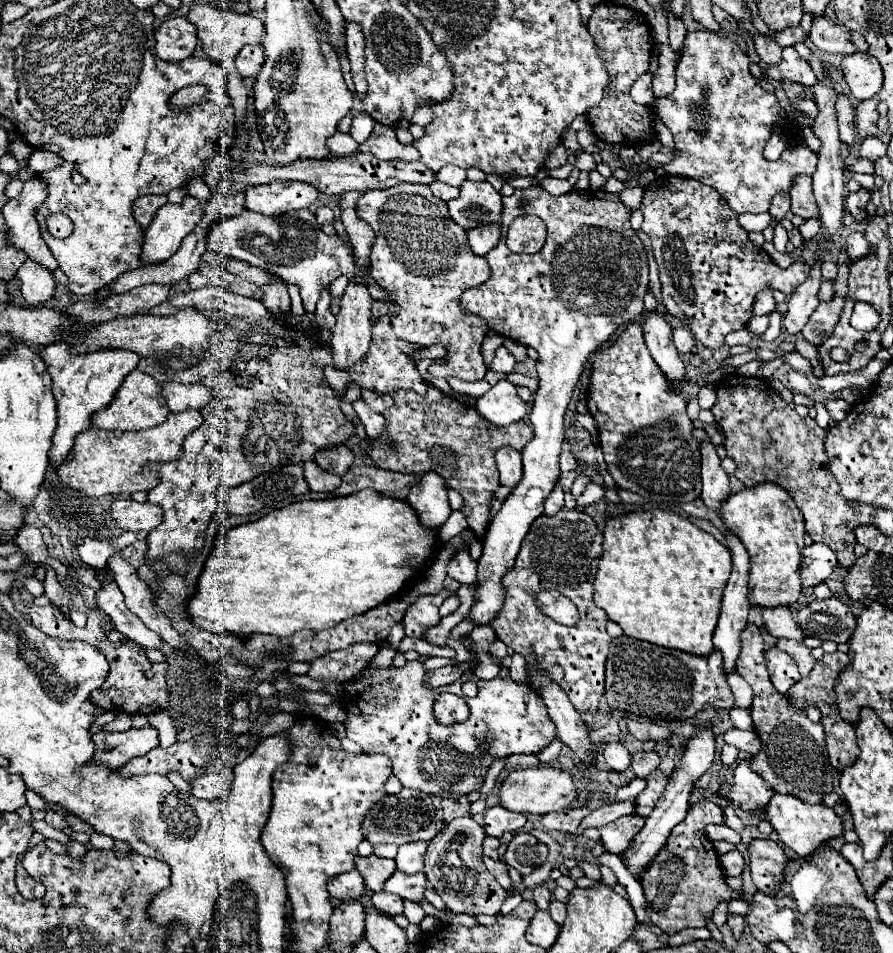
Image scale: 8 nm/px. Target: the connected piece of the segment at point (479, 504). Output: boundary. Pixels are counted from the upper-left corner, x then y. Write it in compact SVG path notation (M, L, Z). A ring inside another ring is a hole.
M428 384L426 396L420 396L414 390L396 390L392 392L392 398L394 404L384 412L386 432L370 442L368 456L378 468L390 472L416 476L436 472L446 480L446 486L462 494L464 506L460 510L468 520L468 528L478 540L482 540L490 522L490 504L494 500L492 488L500 486L494 452L500 446L522 450L534 436L532 426L520 420L506 428L486 428L486 424L478 420L474 406L462 404L460 400L440 392L434 384Z

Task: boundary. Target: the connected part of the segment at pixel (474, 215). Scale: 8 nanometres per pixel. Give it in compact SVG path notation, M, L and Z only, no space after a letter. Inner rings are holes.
M466 180L460 186L460 196L448 202L452 220L470 230L476 226L496 224L502 220L502 196L488 182Z

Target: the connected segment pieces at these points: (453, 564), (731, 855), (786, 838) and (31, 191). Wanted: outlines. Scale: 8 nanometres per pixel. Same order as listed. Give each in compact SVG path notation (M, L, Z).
M468 548L456 550L456 554L448 560L448 576L458 580L460 584L472 584L478 574L478 562L472 560Z
M738 850L722 854L720 860L722 860L722 868L724 868L724 872L728 876L740 876L742 874L742 870L744 870L744 858L742 858L742 854Z
M774 794L772 800L766 806L766 816L770 820L770 824L774 826L774 830L778 832L780 840L794 850L800 858L810 856L822 842L826 842L828 838L834 836L842 836L844 834L844 826L842 820L836 816L836 812L828 806L822 804L808 804L792 794Z
M34 174L20 192L18 198L8 200L2 208L6 224L10 228L10 240L22 248L30 260L46 266L48 270L56 270L58 264L50 254L48 246L40 236L40 226L36 220L36 210L48 196L48 184L42 180L40 174Z

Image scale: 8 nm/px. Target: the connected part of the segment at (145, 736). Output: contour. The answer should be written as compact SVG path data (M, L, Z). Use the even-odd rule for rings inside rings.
M152 726L130 728L126 732L98 732L94 734L94 764L104 764L110 770L120 768L126 760L142 756L158 746L158 732Z

